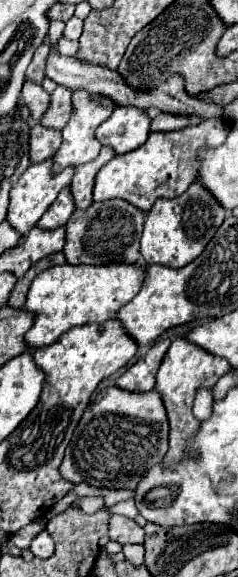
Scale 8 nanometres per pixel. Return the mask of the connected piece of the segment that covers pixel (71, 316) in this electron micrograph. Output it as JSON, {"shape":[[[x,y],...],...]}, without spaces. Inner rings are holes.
{"shape":[[[60,264],[44,270],[40,276],[34,278],[28,290],[26,310],[36,312],[34,326],[26,332],[28,348],[34,350],[38,346],[54,344],[70,328],[112,320],[116,316],[116,310],[120,310],[124,302],[130,302],[136,292],[140,292],[140,286],[144,284],[144,274],[146,266],[140,264]]]}

